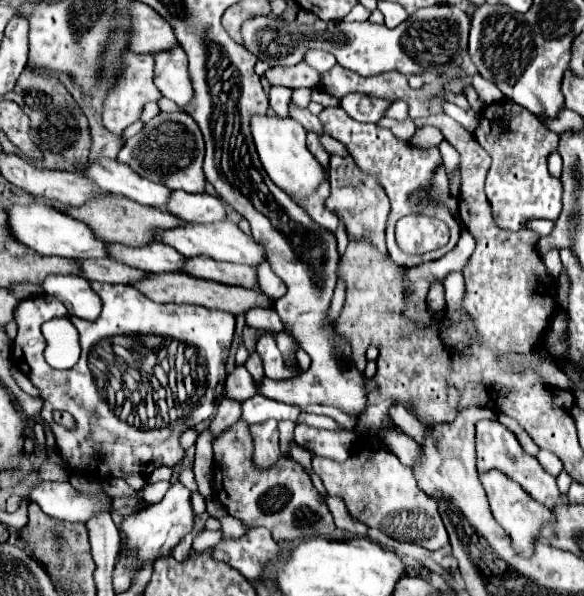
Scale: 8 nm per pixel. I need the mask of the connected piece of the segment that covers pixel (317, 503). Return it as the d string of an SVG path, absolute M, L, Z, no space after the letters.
M237 421L231 425L215 443L215 465L213 465L213 497L229 509L229 515L237 517L247 529L251 527L267 527L273 535L275 541L291 541L291 539L303 539L303 537L325 537L335 531L333 517L325 505L325 501L319 497L317 489L313 487L309 475L303 471L303 467L291 459L291 457L281 457L275 467L269 471L261 471L255 467L251 455L253 455L253 443L251 443L251 433L245 421Z

